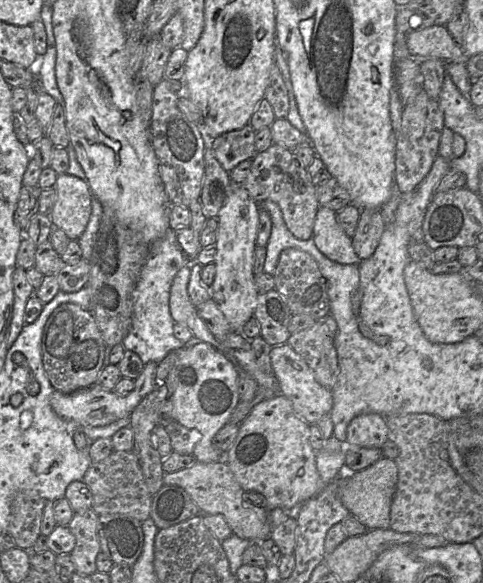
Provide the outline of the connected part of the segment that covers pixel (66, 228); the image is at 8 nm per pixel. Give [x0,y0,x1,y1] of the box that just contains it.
[50,174,92,240]

